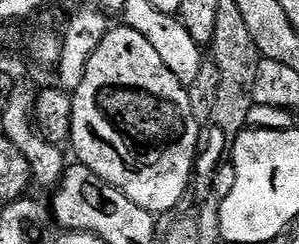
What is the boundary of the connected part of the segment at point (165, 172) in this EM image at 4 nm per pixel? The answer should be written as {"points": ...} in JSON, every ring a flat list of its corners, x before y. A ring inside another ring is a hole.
{"points":[[118,25,109,29,91,53,87,73,83,73,83,81,79,81,71,98,73,108,68,142,73,143,76,162,91,169,91,173,119,189,119,193,131,197,139,209,147,209,155,217,175,209,193,178,201,127,195,121,195,113,191,113,188,86,163,65,163,57,159,57,155,45,148,43,143,33,135,33,130,27]]}

